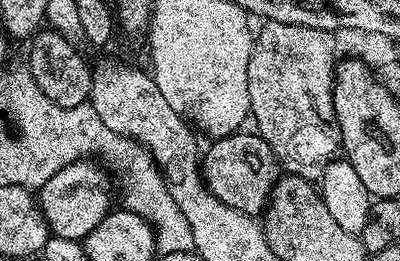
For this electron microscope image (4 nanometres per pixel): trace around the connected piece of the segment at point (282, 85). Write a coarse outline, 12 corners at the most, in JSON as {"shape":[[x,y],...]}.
{"shape":[[259,26],[250,116],[285,173],[342,148],[333,33]]}

